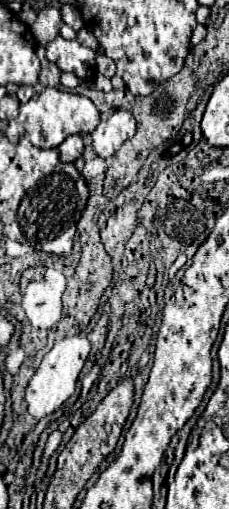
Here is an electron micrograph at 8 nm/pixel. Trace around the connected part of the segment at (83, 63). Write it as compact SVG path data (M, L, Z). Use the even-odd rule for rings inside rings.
M56 36L46 46L46 58L64 72L74 72L80 80L92 76L96 70L96 52L82 46L78 40L64 40Z

